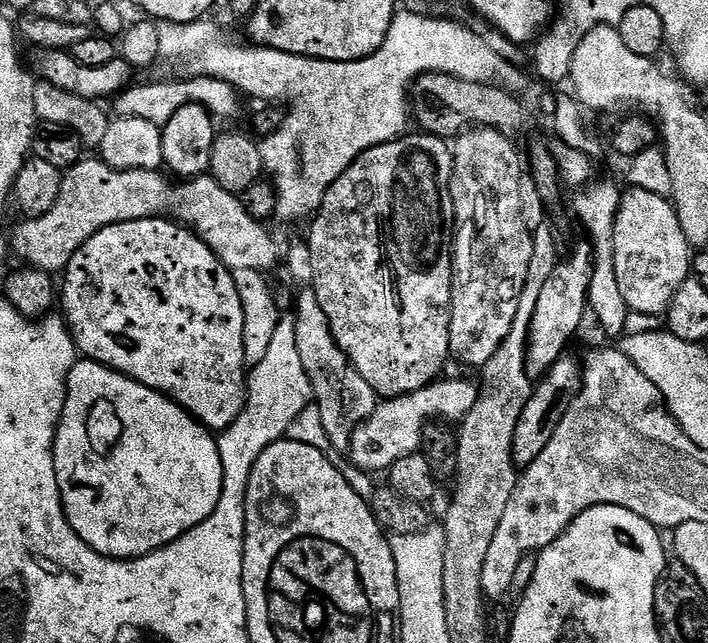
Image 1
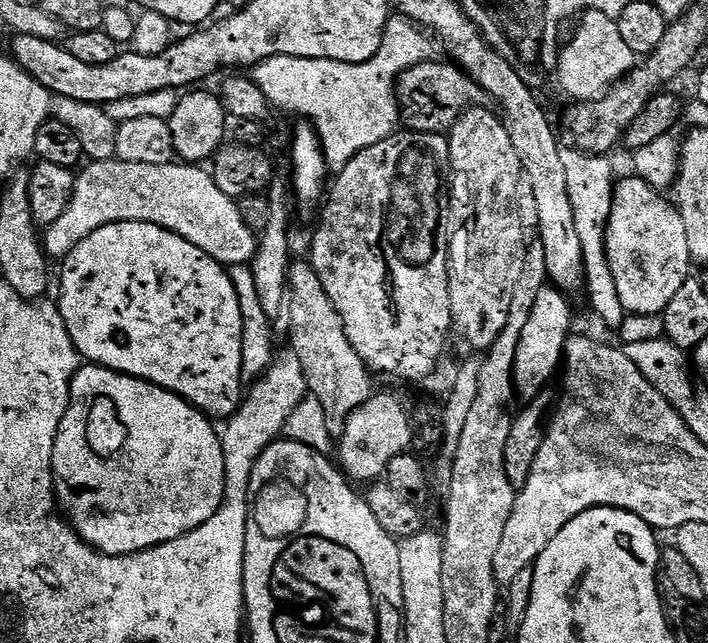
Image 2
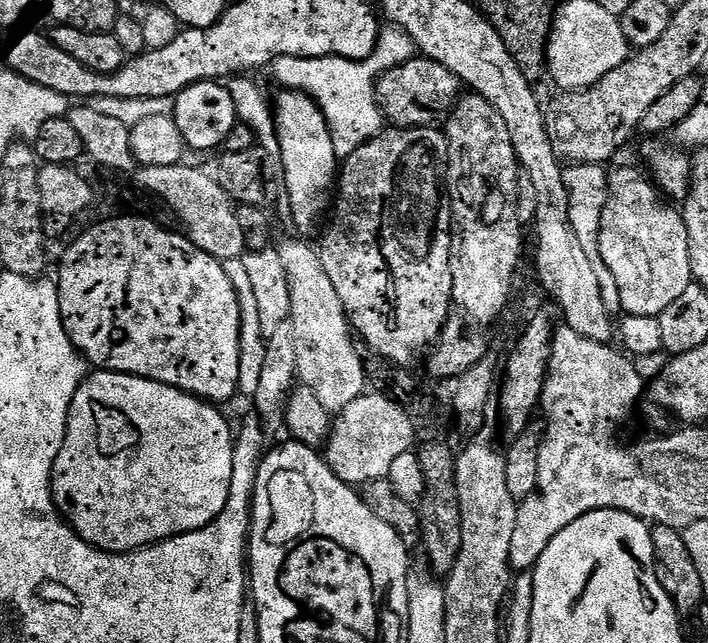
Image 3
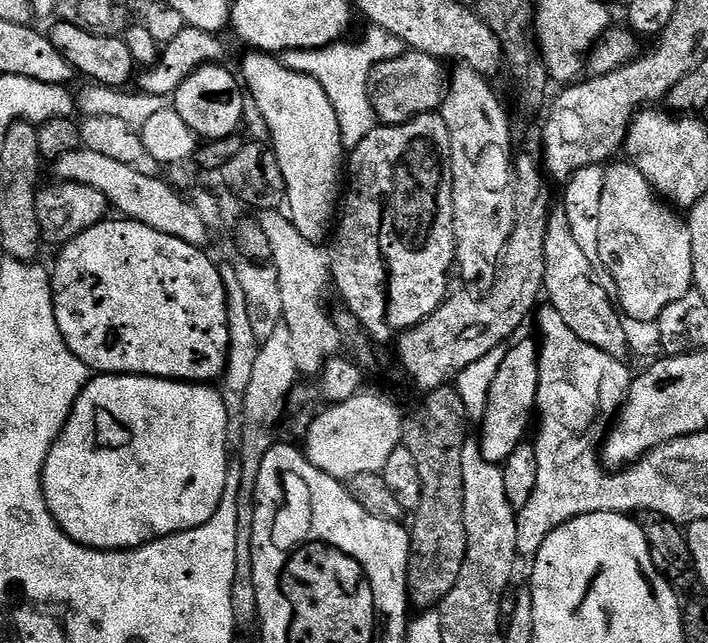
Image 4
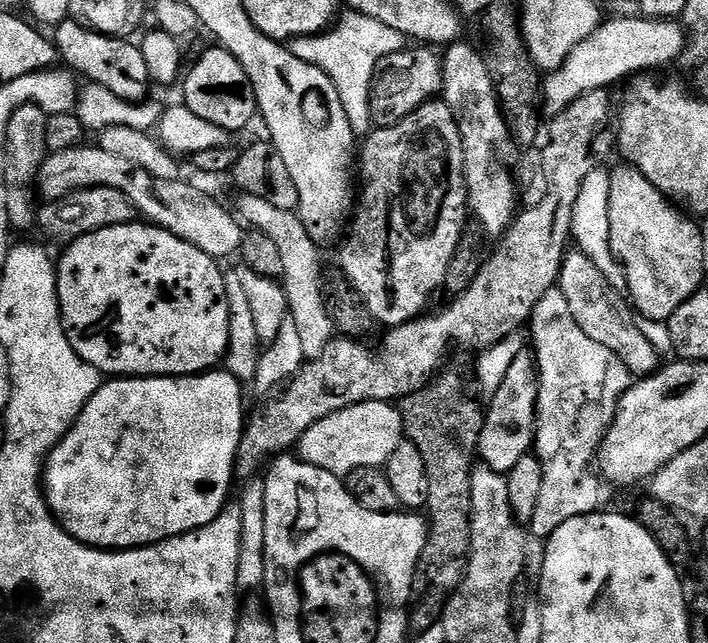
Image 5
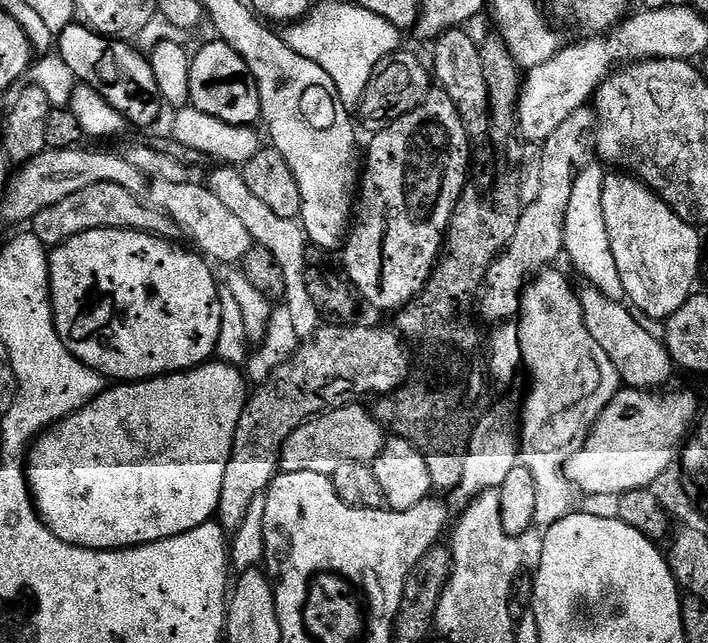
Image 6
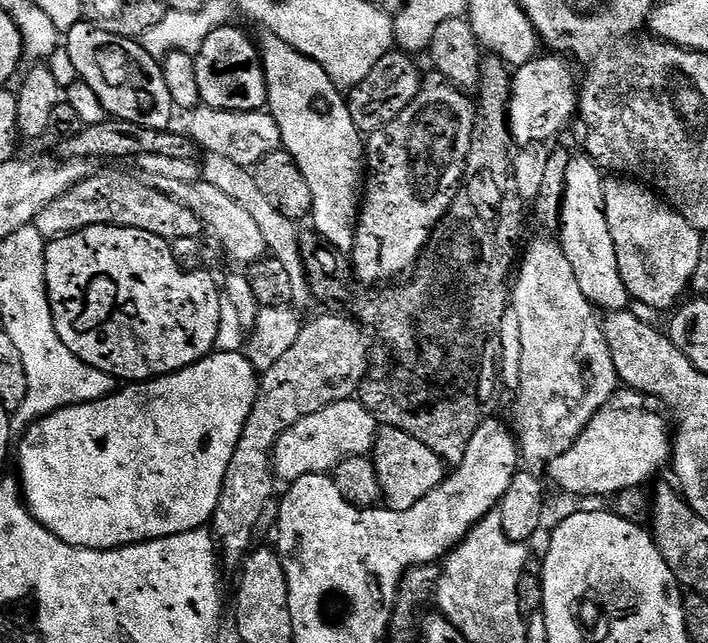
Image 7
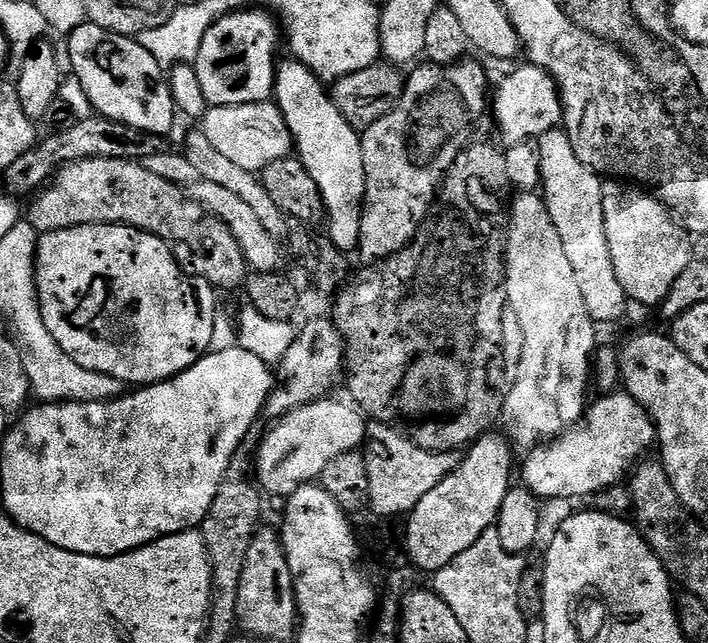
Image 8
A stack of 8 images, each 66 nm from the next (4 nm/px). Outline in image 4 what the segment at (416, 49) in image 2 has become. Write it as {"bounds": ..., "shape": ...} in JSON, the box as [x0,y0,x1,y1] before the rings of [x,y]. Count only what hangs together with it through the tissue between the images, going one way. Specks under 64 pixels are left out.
{"bounds":[280,26,406,150],"shape":[[[372,26],[367,29],[364,40],[357,44],[341,42],[327,48],[313,48],[310,51],[288,51],[281,53],[280,59],[288,69],[303,73],[318,81],[330,102],[334,102],[334,110],[338,114],[338,126],[342,130],[345,149],[351,150],[370,134],[374,127],[372,103],[368,97],[368,75],[378,62],[398,58],[406,50],[406,45],[394,34]]]}

